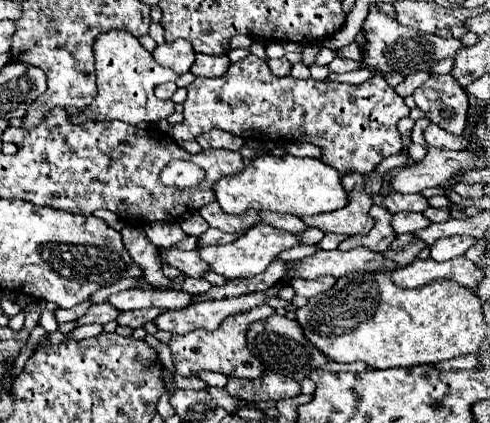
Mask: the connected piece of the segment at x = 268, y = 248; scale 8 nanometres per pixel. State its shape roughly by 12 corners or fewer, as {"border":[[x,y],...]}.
{"border":[[257,224],[231,244],[197,244],[213,272],[249,278],[265,272],[295,234]]}

